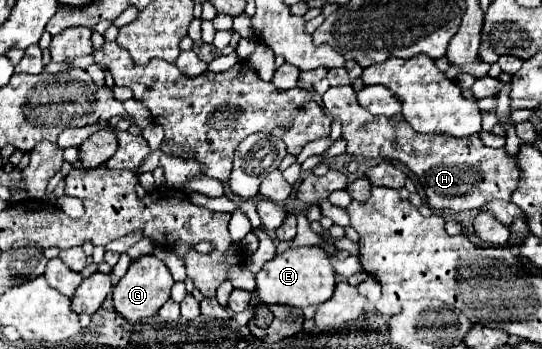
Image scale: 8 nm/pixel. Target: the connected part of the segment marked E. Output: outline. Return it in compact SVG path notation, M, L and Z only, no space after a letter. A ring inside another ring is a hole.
M291 247L281 255L275 255L263 265L255 275L257 279L257 299L263 305L289 305L289 307L307 307L321 305L331 299L335 289L335 269L321 247Z

